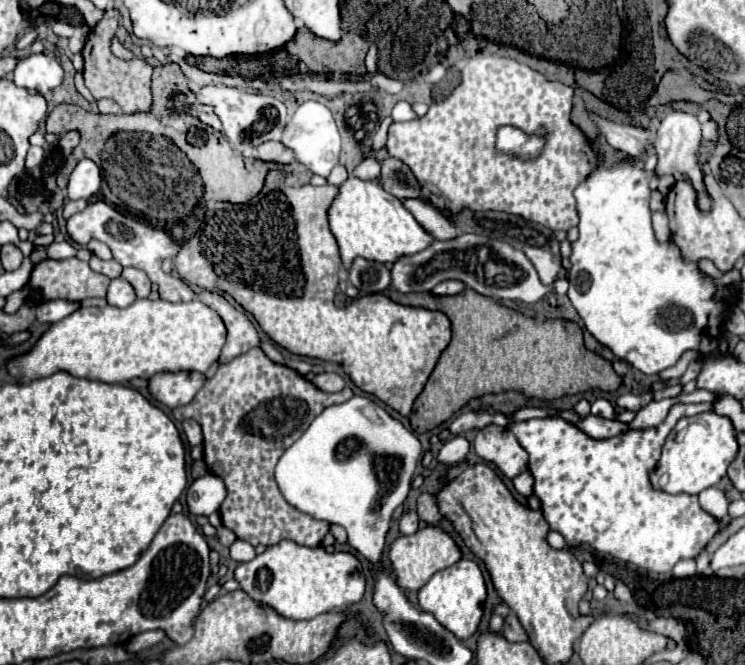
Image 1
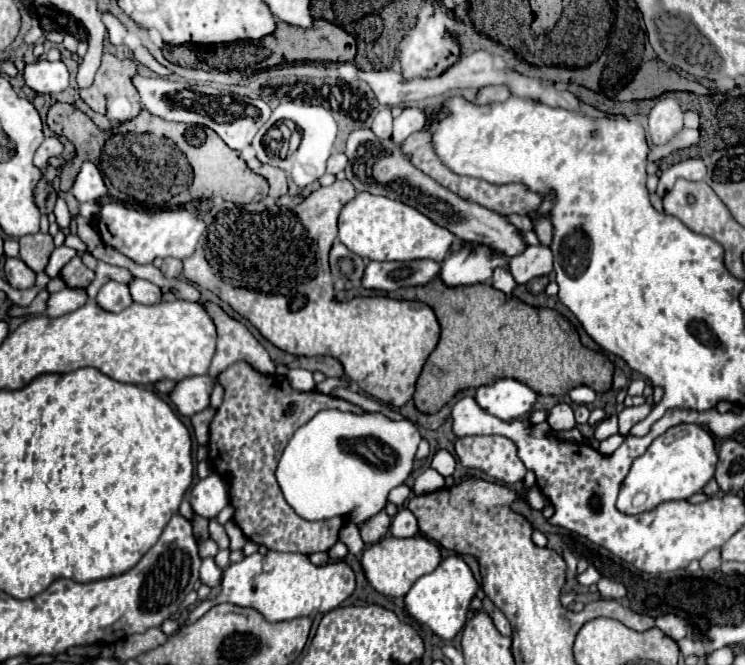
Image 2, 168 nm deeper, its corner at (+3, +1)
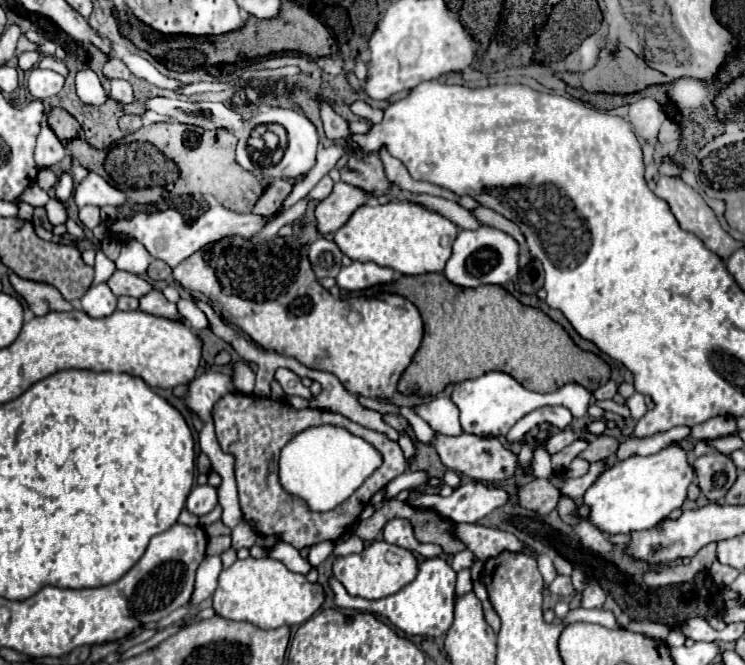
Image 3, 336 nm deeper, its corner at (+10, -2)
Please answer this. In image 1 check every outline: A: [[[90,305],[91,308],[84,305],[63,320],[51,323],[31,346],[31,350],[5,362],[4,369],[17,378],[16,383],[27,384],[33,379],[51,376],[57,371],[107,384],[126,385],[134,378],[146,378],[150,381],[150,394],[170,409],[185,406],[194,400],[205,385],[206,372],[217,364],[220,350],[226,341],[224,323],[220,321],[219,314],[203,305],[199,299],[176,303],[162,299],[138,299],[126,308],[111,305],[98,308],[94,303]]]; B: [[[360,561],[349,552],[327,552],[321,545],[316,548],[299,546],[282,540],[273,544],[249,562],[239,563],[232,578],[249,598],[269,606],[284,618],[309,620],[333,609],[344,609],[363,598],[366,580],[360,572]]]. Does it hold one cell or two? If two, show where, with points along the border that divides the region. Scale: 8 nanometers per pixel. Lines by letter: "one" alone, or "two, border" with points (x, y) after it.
A: two, border (204, 374), (193, 370), (161, 371), (155, 373), (149, 380)
B: one

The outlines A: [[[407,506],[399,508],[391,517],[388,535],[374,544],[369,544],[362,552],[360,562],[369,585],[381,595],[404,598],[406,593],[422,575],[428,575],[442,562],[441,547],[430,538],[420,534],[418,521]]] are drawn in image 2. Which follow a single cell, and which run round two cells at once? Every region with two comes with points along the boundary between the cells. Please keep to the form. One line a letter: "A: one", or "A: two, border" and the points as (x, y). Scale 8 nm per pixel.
A: two, border (388, 534), (399, 537), (419, 534)

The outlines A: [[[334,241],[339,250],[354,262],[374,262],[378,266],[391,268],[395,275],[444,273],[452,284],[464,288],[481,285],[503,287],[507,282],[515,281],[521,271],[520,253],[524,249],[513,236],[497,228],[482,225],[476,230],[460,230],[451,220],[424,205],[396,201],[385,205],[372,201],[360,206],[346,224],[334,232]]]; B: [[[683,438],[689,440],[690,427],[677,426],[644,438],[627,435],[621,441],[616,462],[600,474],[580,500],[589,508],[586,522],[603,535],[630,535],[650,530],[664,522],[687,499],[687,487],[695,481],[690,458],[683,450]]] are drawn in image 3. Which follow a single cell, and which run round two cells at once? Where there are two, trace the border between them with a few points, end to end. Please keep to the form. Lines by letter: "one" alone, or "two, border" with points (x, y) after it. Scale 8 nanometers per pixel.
A: two, border (460, 230), (452, 241), (452, 252), (445, 263), (444, 272)
B: two, border (682, 444), (673, 443), (652, 454), (634, 454), (624, 459), (616, 460)

